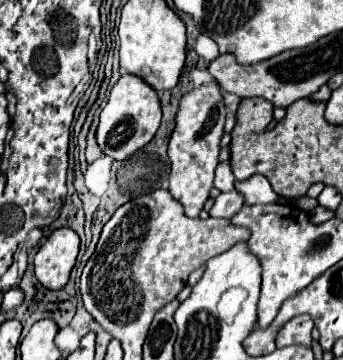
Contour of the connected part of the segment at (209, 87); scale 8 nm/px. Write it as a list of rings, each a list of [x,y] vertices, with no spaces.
[[[208,81],[200,87],[188,91],[178,105],[176,111],[176,127],[168,141],[168,157],[170,157],[170,187],[168,191],[184,205],[188,217],[198,217],[204,203],[212,191],[214,169],[220,157],[220,139],[224,135],[226,123],[226,105],[222,97],[222,89],[218,81]]]

